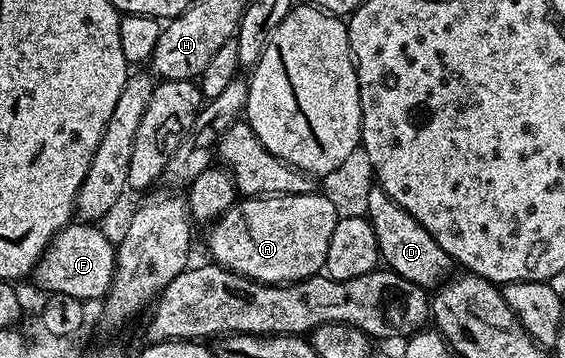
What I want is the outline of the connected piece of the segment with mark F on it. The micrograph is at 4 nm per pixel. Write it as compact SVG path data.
M68 224L63 229L51 237L51 242L43 250L39 257L39 262L33 271L33 279L37 285L47 294L64 294L79 298L85 304L91 304L91 301L102 300L106 298L109 288L113 284L115 275L115 255L117 246L114 241L110 242L95 224Z

